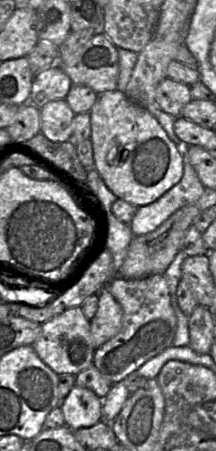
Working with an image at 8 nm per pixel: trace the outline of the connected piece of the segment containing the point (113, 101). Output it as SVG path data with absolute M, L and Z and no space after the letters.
M116 89L98 94L89 114L94 168L117 198L136 207L148 205L180 181L184 149L168 137L144 105Z

